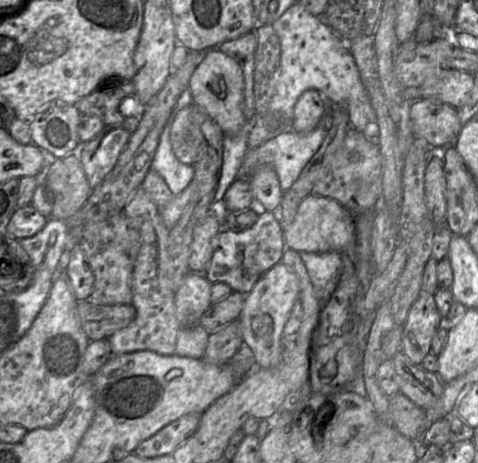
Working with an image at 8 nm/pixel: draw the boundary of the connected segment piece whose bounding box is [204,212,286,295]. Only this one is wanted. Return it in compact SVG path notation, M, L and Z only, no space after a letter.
M263 212L250 228L235 232L221 229L215 240L215 249L205 277L212 284L222 282L235 292L248 294L258 279L275 264L281 262L286 249L283 228L274 213Z

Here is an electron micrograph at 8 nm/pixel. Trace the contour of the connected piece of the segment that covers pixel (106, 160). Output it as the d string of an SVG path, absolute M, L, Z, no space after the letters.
M126 118L121 125L106 126L95 138L80 145L77 153L91 189L114 168L140 118Z

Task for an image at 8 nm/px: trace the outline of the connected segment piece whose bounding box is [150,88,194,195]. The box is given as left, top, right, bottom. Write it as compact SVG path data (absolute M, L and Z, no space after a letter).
M186 88L180 95L167 124L161 134L160 141L151 163L151 169L157 172L166 182L174 195L178 195L189 186L194 177L193 165L180 162L173 150L170 141L170 130L174 118L179 110L192 103L191 91Z

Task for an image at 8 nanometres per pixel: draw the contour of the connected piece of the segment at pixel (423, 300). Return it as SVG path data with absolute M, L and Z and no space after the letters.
M421 290L402 326L402 352L413 364L420 365L430 353L440 321L433 294Z

